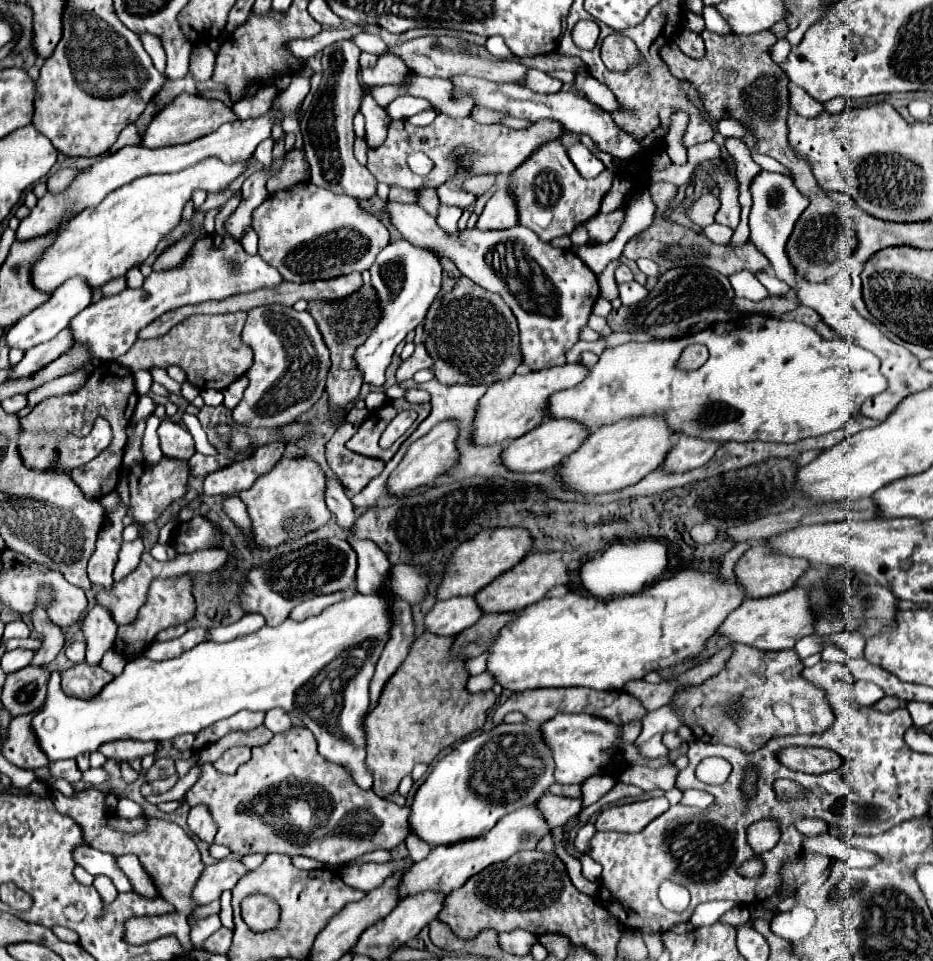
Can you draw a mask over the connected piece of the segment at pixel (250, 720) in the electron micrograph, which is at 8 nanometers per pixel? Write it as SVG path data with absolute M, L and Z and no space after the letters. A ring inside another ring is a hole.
M237 712L227 720L217 722L217 738L223 738L229 732L237 732L237 730L251 730L263 724L263 712Z

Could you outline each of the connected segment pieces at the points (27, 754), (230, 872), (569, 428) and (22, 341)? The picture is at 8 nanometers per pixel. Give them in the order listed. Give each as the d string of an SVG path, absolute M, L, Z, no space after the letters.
M35 712L13 718L3 744L3 756L11 764L27 770L41 768L47 762L47 756L43 756L39 744L35 744L35 736L31 736L31 716L35 716Z
M223 858L217 864L207 866L193 890L195 902L203 906L217 900L223 890L231 890L247 872L249 870L243 866L243 862L231 858Z
M549 418L545 420L541 426L537 426L535 430L527 432L521 438L515 438L501 454L503 464L515 472L539 472L539 470L551 470L553 466L557 466L559 462L563 462L571 452L575 452L575 448L579 448L579 444L583 444L583 440L591 434L591 428L581 428L581 424L577 424L577 420L555 420Z
M71 278L65 284L61 284L49 302L45 302L43 306L35 308L33 312L29 312L23 320L19 320L17 324L11 326L11 330L7 332L7 344L13 348L21 348L21 350L29 350L37 344L43 344L51 338L55 338L63 328L69 326L69 322L73 320L75 314L79 314L83 308L87 308L91 304L93 298L93 288L89 284L83 284L83 280L79 278Z

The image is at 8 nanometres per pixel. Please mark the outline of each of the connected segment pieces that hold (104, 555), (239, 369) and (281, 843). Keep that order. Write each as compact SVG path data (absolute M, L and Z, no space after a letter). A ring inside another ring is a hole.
M121 502L113 512L107 514L107 520L97 536L97 548L89 560L87 572L89 580L95 586L111 588L113 586L113 568L117 564L117 554L123 544L123 516L127 514L127 506Z
M233 312L233 314L213 314L213 316L191 316L171 328L161 338L153 340L137 340L131 350L123 356L119 356L115 362L125 366L131 372L137 372L141 368L169 368L169 366L181 366L187 374L187 380L197 386L199 390L213 388L223 390L231 382L235 382L239 376L243 376L251 364L253 354L251 348L241 342L241 330L245 324L247 312Z
M293 726L293 728L289 728L287 732L281 732L281 734L273 736L267 744L253 748L251 760L249 760L247 764L239 766L239 770L237 770L235 776L225 776L225 774L219 776L219 772L217 772L211 764L205 764L205 766L203 766L201 778L199 778L197 784L191 786L191 790L185 794L185 802L187 802L189 806L207 804L207 806L211 808L211 814L213 814L217 826L219 826L219 832L217 832L217 836L215 836L215 842L227 846L231 852L235 852L235 854L239 854L239 856L257 854L257 852L263 852L263 854L277 852L277 854L287 854L287 856L297 856L297 854L299 854L299 856L307 856L307 858L313 858L313 860L317 860L317 862L323 862L323 864L333 866L333 864L347 864L349 860L359 858L359 856L363 856L363 854L367 854L367 852L373 852L373 850L379 850L379 848L391 850L391 848L395 848L397 844L401 844L401 842L411 834L411 826L407 824L407 818L409 818L409 812L411 812L409 806L401 806L401 808L399 808L397 804L393 804L393 802L389 802L389 800L385 800L385 798L379 798L373 790L361 790L361 788L349 778L349 774L347 774L341 766L331 764L329 760L323 760L323 756L319 756L319 752L317 752L317 740L315 740L313 732L311 732L309 728L305 728L305 726ZM261 796L265 796L265 810L263 810L263 812L259 812L259 808L261 808Z

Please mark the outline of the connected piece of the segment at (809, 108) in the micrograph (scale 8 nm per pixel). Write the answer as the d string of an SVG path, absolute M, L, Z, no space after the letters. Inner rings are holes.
M791 86L791 108L805 118L813 118L823 112L823 104L807 96L807 92L803 92L803 88L797 86Z

